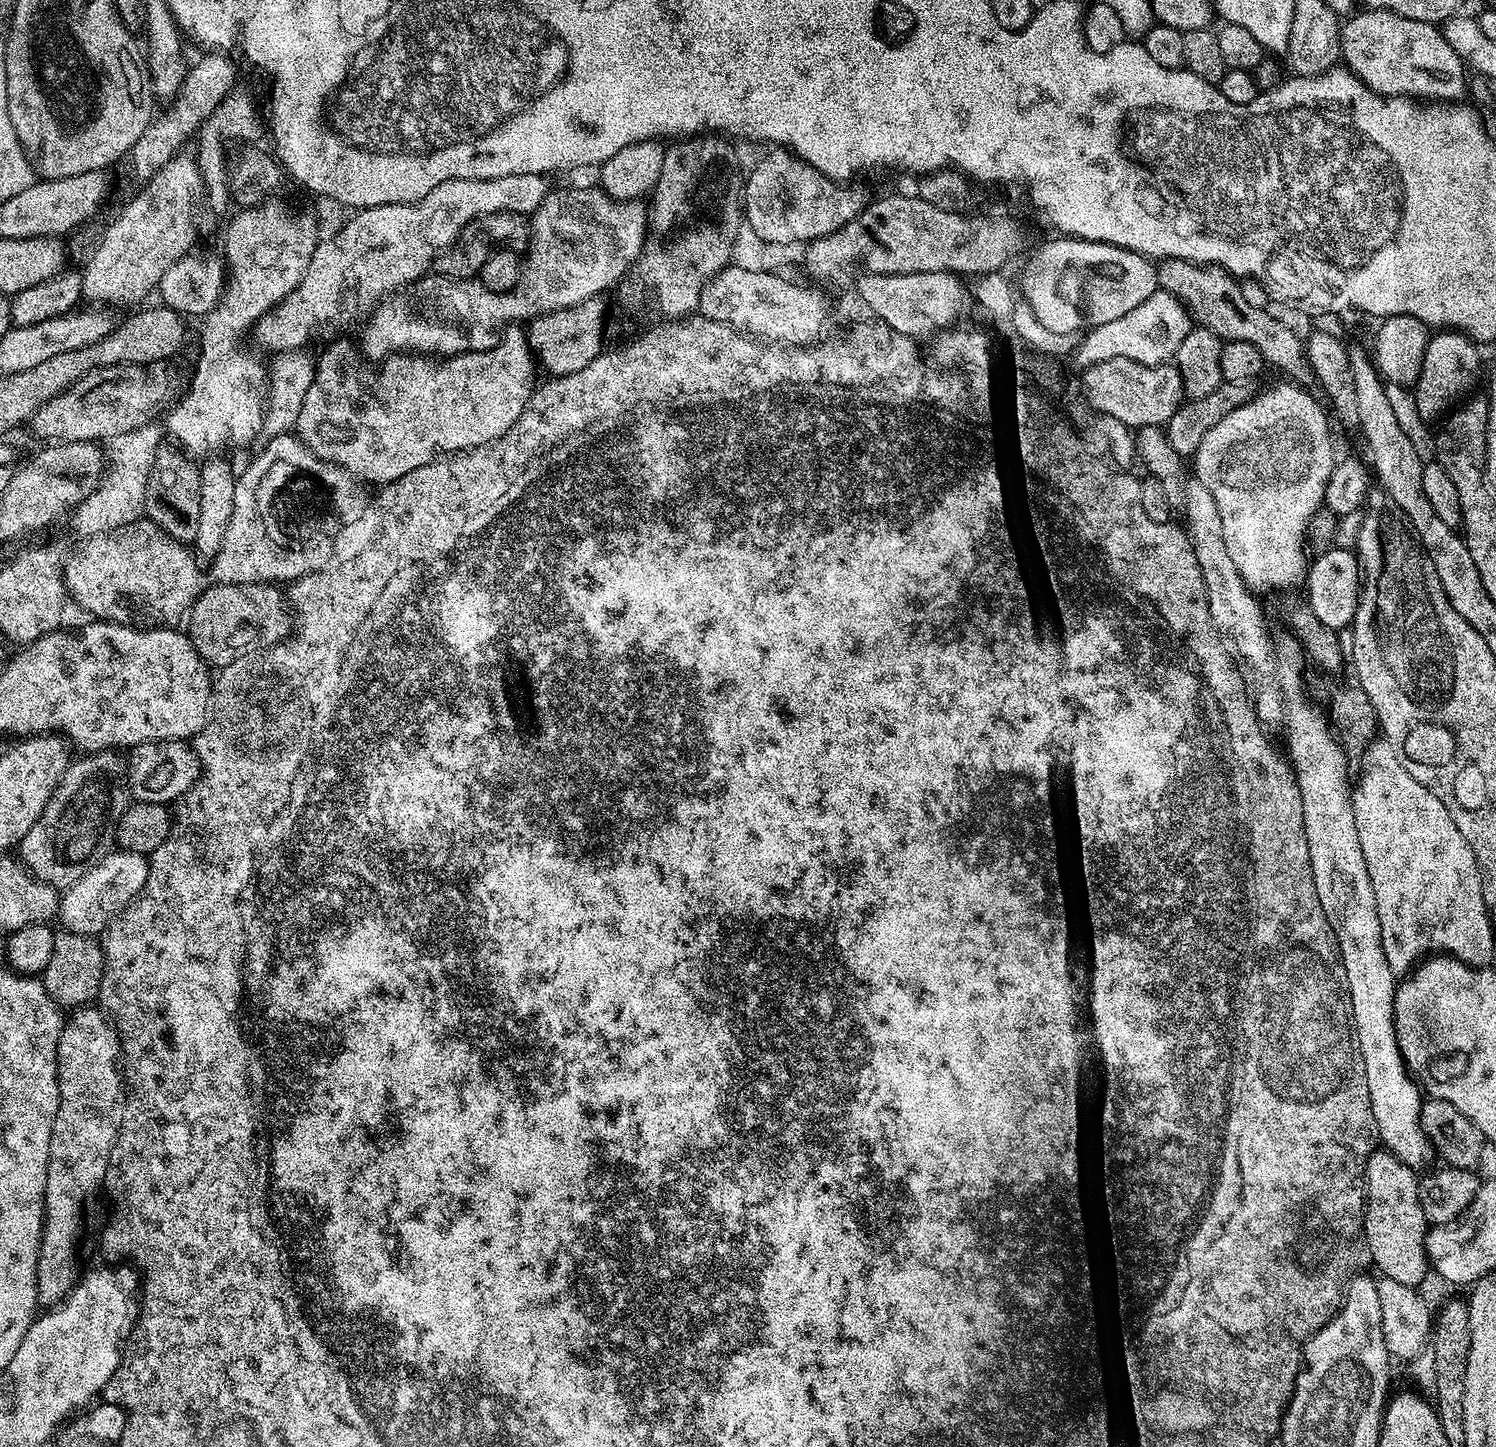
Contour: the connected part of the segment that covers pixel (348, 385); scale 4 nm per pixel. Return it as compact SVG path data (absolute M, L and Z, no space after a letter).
M509 327L503 333L505 336L501 338L500 345L498 345L498 340L495 346L489 346L482 352L462 352L458 356L440 358L435 362L424 354L389 354L375 364L365 359L353 341L351 344L348 340L336 340L321 354L320 361L319 358L315 361L313 381L310 382L310 388L306 391L305 398L302 399L302 406L294 427L295 435L303 440L304 444L319 460L337 464L347 470L350 475L356 477L357 481L363 482L365 485L376 484L375 486L393 484L395 480L402 478L407 472L413 472L416 468L426 466L441 454L468 452L472 448L481 448L484 444L490 444L502 434L506 434L506 430L510 430L510 426L518 419L521 409L524 408L528 397L534 391L534 383L532 384L534 358L530 353L525 333L521 329L519 332L516 328L519 327Z

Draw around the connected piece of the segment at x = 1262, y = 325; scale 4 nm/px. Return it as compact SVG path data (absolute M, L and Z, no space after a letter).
M1161 260L1156 270L1157 285L1178 297L1190 309L1197 325L1209 328L1224 342L1237 340L1258 346L1265 365L1285 372L1287 379L1297 386L1312 384L1312 364L1308 361L1305 341L1288 324L1283 324L1270 311L1251 308L1242 298L1241 281L1226 269L1214 264L1191 264L1188 260Z

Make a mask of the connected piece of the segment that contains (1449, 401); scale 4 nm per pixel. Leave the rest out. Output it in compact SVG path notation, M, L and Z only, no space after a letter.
M1455 329L1440 330L1429 337L1422 370L1413 391L1417 410L1424 421L1430 422L1440 414L1445 415L1453 407L1453 400L1471 384L1475 372L1480 368L1479 350L1467 333Z

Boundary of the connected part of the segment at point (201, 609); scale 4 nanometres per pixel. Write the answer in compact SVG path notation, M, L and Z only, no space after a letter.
M212 584L197 600L195 597L186 612L186 635L200 659L209 665L223 666L238 656L247 656L249 652L278 644L285 639L290 632L290 612L285 597L278 589L271 584Z

